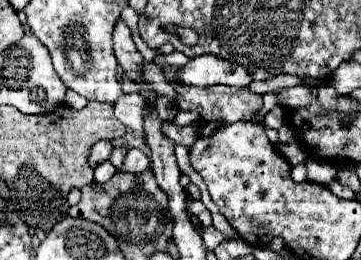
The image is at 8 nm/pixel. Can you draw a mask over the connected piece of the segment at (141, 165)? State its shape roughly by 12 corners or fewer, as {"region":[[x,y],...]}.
{"region":[[129,149],[121,171],[143,173],[149,157],[141,149]]}

